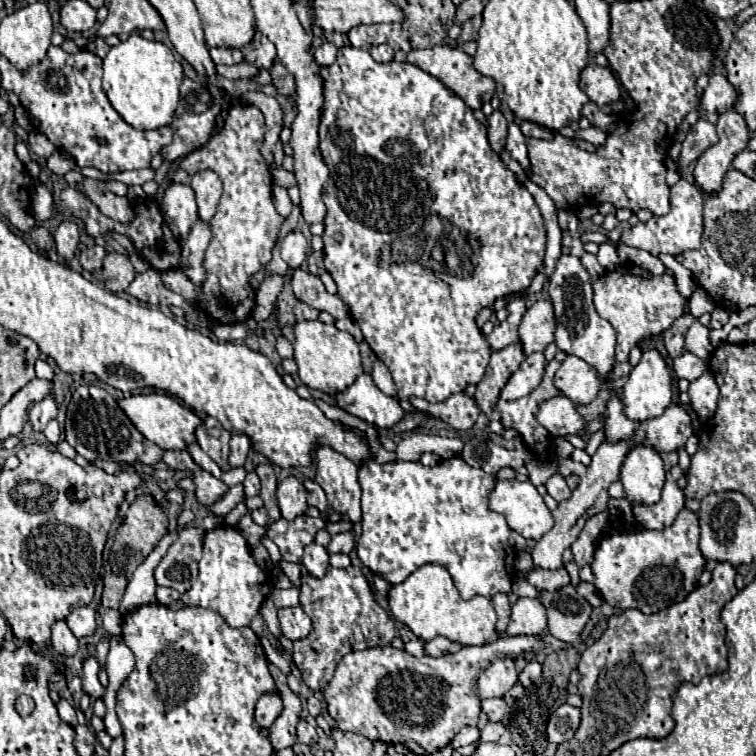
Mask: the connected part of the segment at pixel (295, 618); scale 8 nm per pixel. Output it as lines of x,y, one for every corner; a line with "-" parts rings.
300,606
280,608
278,620
280,620
280,630
288,640
306,638
308,632
312,630
312,620
304,614
304,610

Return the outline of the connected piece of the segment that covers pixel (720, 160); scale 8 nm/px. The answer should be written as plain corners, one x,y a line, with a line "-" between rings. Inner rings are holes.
726,110
724,114
720,114
716,132
720,138
718,144
708,148
696,160
696,168
694,168
696,186
706,190
708,194
714,194
720,190
722,178
728,172
734,156
742,152
750,140
748,124
744,116
740,116
740,112
736,110

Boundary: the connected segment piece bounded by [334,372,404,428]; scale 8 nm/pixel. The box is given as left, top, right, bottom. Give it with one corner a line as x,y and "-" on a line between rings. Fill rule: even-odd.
366,372
360,374
350,388
336,392
334,400
338,408
370,422
376,428
390,428
400,418
404,418
404,410
400,408
396,398
386,396

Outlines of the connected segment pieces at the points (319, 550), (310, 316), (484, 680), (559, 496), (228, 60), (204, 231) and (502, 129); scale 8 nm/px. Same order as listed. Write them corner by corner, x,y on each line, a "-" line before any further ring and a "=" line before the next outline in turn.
312,542
308,544
308,548
304,548
304,556
302,556
302,564
306,566
306,570
316,576
322,578
326,568
328,568
328,552
324,546
=
298,302
298,304
296,304
294,314
296,314
296,320
316,320
316,318
320,316
320,312
318,312
318,310
314,310
314,308
310,308
310,306
302,304
302,302
=
508,658
494,660
480,676
478,676
478,692
480,698
496,698
504,696
518,682
516,662
=
554,474
546,480
546,490
548,494
556,500
556,502
562,502
562,500
568,500
570,498
570,488
566,486
566,480
562,474
=
208,48
210,50
210,56
214,60
214,64
238,64
244,60
242,52
240,50
234,50
234,48
=
196,220
196,224
192,226
188,240
182,246
182,258
188,264
188,268
184,270
184,274
194,282
194,284
202,284
204,280
204,268
202,268
202,260
204,260
204,252
208,248
212,240
212,230
210,224
204,220
=
496,110
492,116
488,116
488,140
496,154
500,154
506,146
506,130
508,130
508,122
500,110

